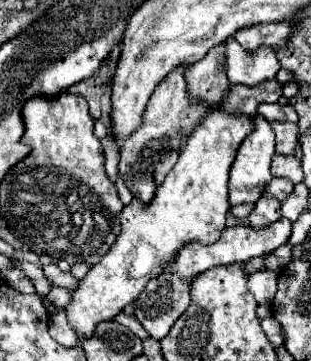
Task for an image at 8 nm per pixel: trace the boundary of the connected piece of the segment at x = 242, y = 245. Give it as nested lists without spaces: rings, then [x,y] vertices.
[[[279,219],[273,225],[261,229],[261,231],[253,231],[251,227],[225,227],[225,231],[221,233],[221,239],[217,243],[213,243],[213,247],[185,247],[185,251],[181,251],[181,259],[177,259],[177,263],[171,265],[169,271],[165,271],[165,275],[159,275],[157,279],[149,281],[145,291],[137,297],[135,301],[135,317],[139,319],[139,323],[145,327],[145,331],[153,337],[153,339],[163,339],[171,325],[177,321],[177,317],[189,307],[189,289],[193,279],[211,269],[211,267],[219,267],[219,265],[231,265],[231,263],[247,263],[253,257],[259,257],[267,251],[273,251],[277,247],[281,247],[283,243],[287,243],[291,235],[291,221],[289,219]]]

